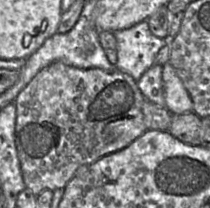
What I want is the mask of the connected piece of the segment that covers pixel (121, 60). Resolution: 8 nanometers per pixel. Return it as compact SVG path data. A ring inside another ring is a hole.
M141 21L134 26L113 32L117 41L118 61L115 67L132 76L137 82L141 76L155 64L156 55L169 38L159 38L150 31L148 21Z

